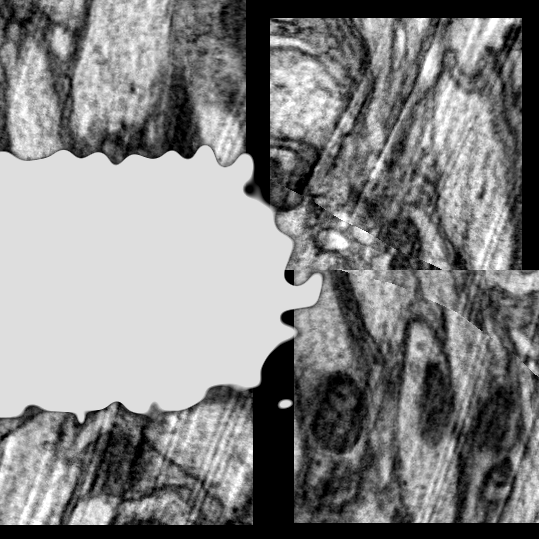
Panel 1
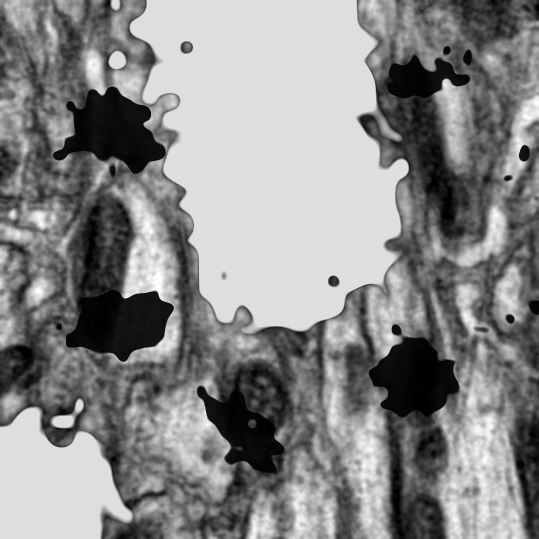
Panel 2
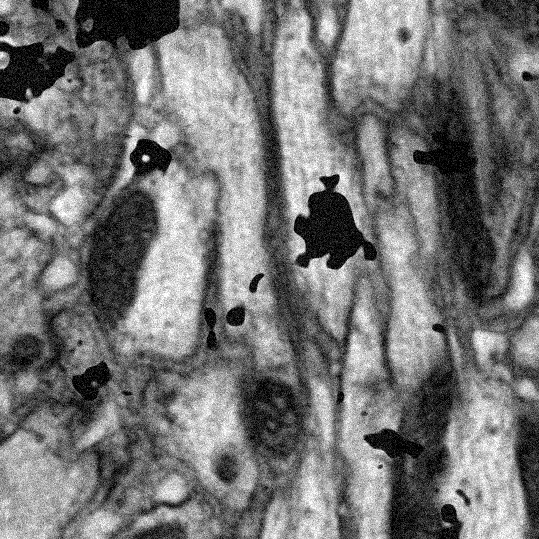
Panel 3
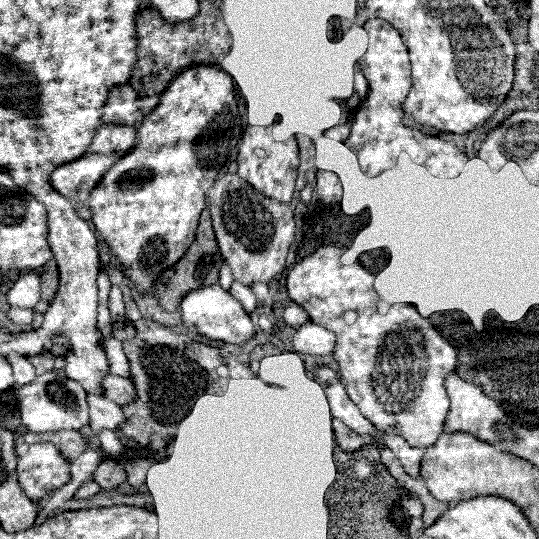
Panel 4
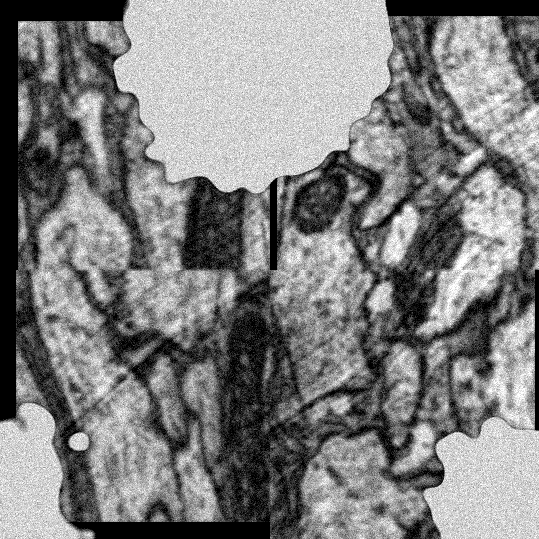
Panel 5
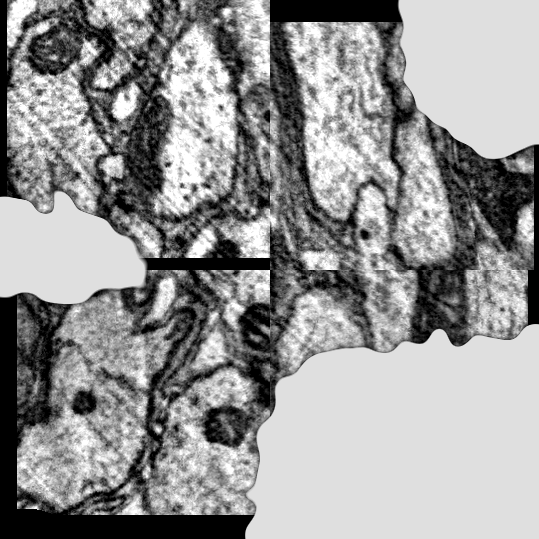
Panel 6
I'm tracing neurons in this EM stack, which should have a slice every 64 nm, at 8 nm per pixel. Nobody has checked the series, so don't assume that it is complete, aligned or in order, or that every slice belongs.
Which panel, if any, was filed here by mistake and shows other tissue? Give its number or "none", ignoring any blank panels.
4

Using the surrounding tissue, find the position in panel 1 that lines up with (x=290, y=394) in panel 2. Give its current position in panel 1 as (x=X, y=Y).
(x=369, y=408)

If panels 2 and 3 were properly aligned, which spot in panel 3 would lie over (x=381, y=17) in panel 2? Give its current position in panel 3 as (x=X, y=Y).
(x=416, y=31)

